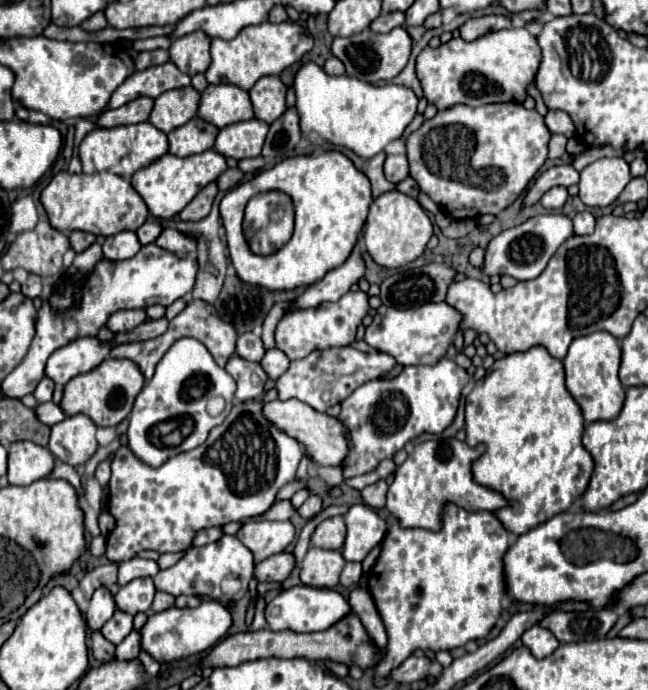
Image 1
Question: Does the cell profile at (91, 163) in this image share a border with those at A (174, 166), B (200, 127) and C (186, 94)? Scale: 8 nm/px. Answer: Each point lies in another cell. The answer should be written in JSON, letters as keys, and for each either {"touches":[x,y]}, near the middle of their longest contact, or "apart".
{"A":{"touches":[148,165]},"B":{"touches":[168,142]},"C":{"touches":[156,127]}}

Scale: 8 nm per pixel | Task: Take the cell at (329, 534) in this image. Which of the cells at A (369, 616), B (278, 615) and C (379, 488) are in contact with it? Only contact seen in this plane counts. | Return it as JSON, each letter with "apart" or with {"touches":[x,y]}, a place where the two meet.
{"A":"apart","B":"apart","C":"apart"}

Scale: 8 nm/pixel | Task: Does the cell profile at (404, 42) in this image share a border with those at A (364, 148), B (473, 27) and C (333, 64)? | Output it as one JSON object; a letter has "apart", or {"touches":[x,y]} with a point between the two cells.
{"A":{"touches":[365,80]},"B":"apart","C":{"touches":[341,61]}}

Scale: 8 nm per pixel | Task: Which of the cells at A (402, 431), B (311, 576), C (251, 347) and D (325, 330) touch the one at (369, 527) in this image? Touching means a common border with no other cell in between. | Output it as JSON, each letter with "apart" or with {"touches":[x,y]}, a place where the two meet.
{"A":"apart","B":{"touches":[343,556]},"C":"apart","D":"apart"}

